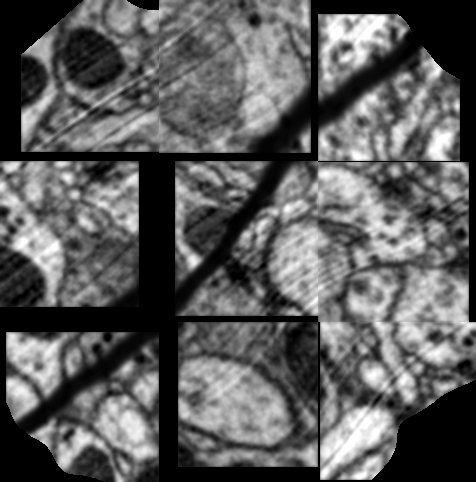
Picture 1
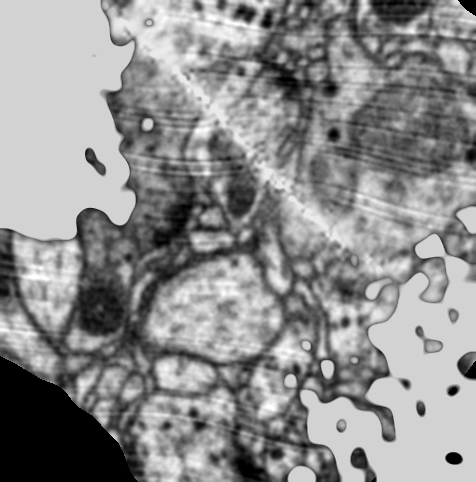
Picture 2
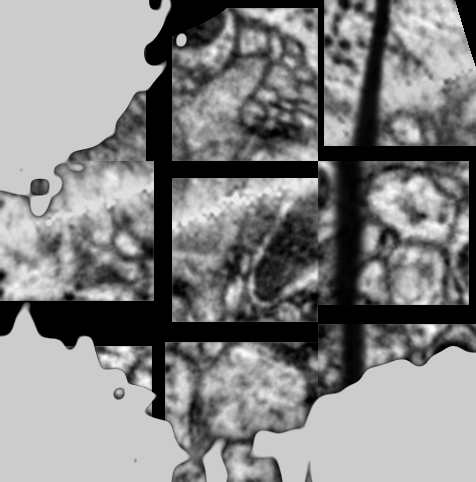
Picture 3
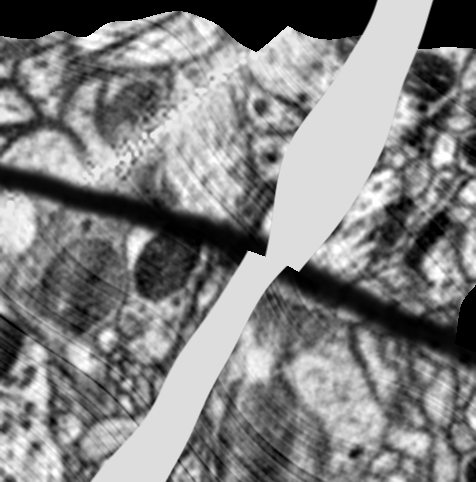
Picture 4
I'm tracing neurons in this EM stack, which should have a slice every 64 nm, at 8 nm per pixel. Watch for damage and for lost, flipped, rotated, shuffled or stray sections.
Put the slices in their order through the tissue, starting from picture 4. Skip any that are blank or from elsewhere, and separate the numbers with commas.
4, 1, 3, 2

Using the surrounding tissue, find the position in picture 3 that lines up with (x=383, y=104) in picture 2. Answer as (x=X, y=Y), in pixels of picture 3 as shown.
(x=139, y=143)

